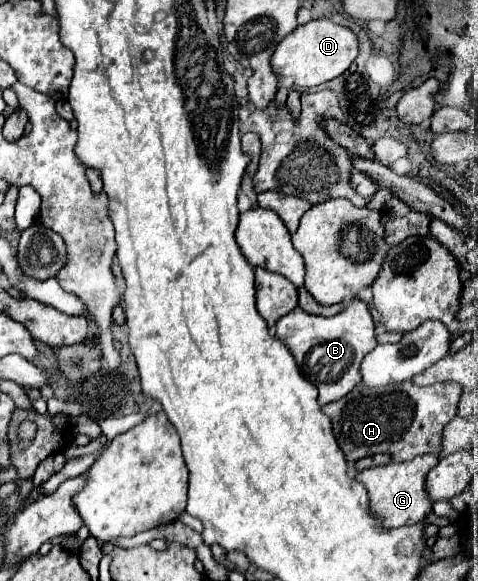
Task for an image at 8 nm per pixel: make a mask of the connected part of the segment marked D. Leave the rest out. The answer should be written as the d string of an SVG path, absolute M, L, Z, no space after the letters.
M317 19L297 27L277 45L275 53L271 55L271 69L277 77L291 77L297 87L309 89L339 77L345 69L349 69L355 57L357 35L347 27L331 23L329 19Z

